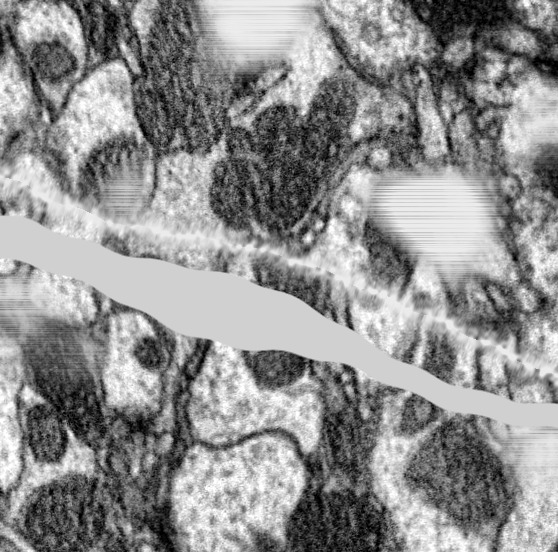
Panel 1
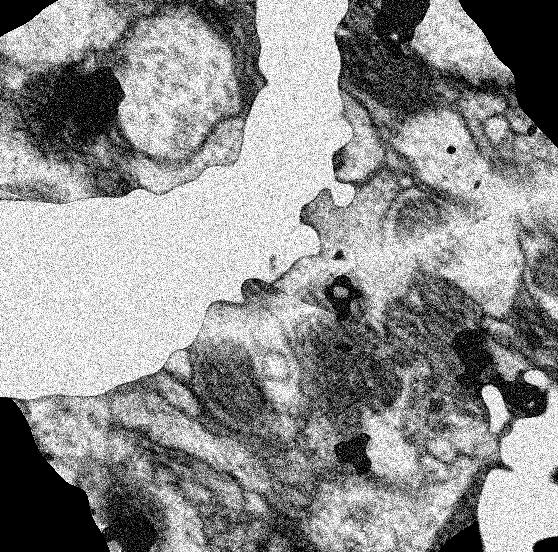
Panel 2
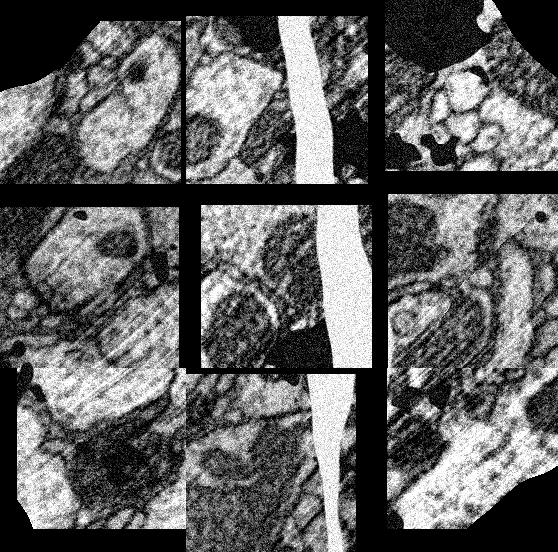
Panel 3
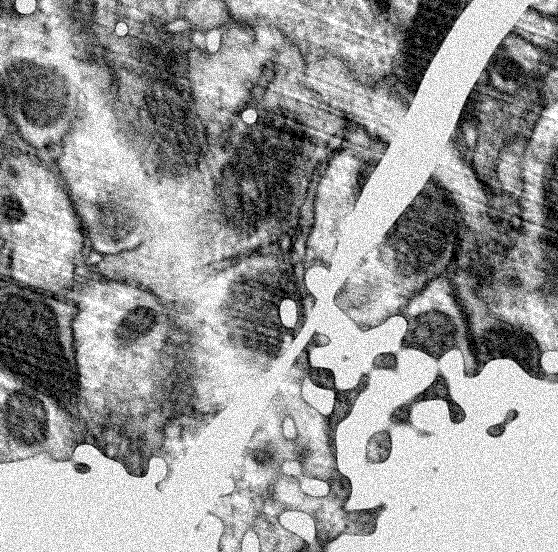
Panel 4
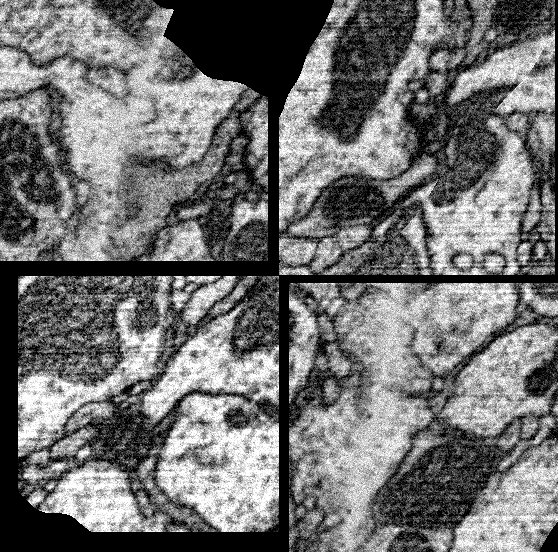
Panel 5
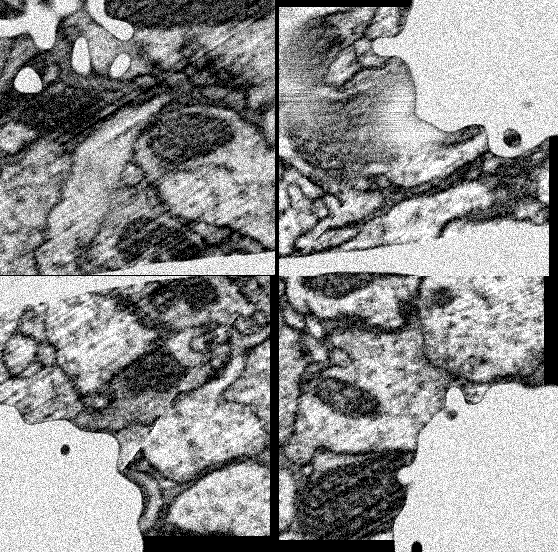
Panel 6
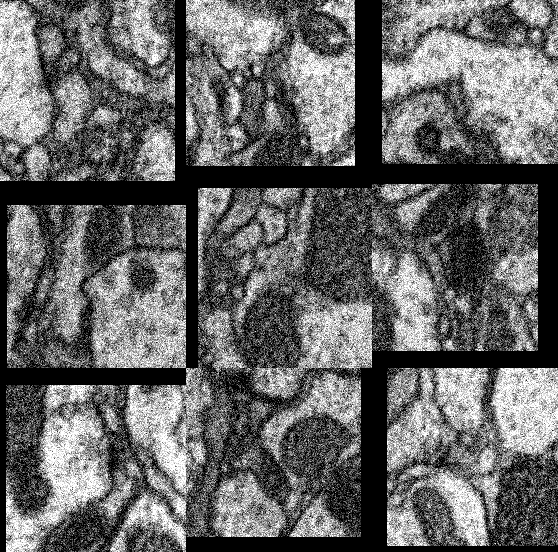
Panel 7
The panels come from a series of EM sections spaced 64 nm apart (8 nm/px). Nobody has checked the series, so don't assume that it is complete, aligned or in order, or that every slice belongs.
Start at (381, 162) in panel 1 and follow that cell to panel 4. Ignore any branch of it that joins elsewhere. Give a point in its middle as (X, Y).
(360, 140)

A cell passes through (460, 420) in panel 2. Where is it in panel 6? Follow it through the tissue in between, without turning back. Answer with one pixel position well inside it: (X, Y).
(47, 354)

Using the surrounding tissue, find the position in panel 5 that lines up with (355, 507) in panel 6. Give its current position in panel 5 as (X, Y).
(450, 487)

